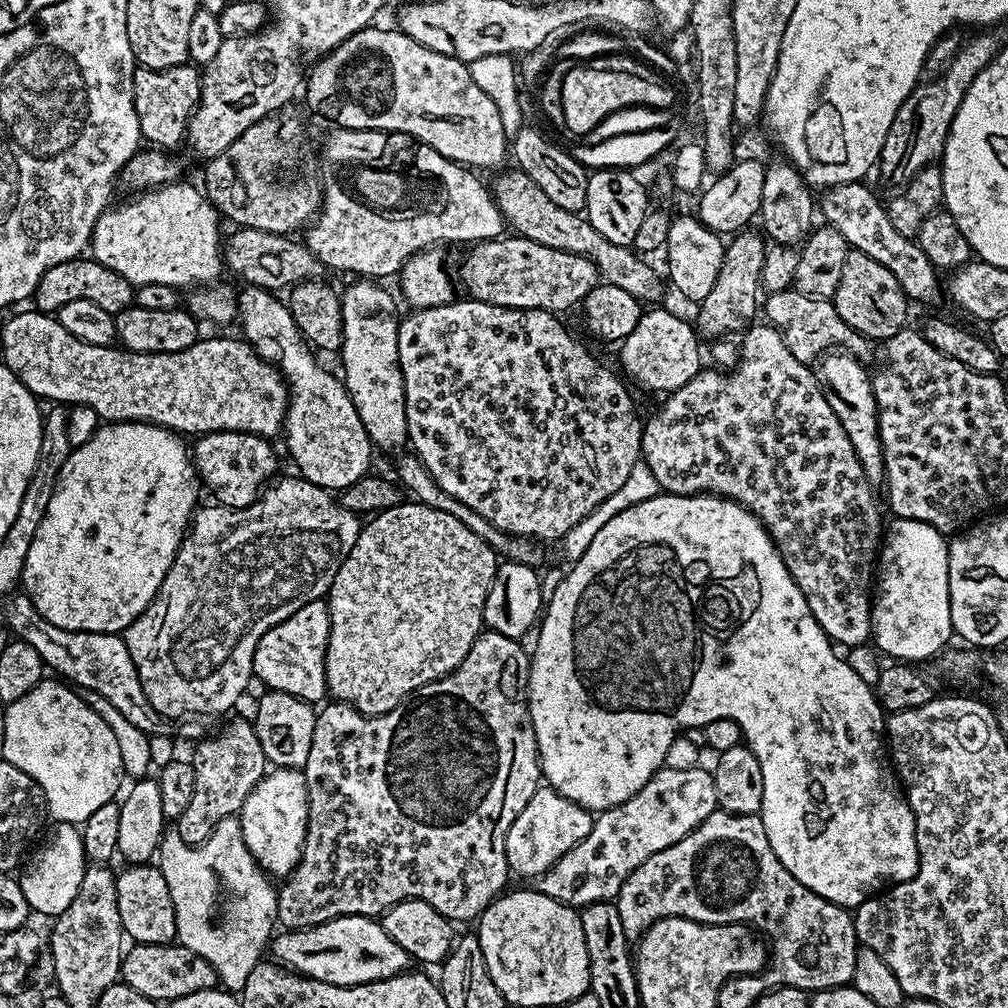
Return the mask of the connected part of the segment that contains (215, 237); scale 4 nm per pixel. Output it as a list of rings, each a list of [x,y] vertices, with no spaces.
[[[175,180],[171,184],[147,189],[129,203],[105,209],[92,232],[90,252],[93,259],[114,270],[134,286],[154,284],[192,288],[217,283],[221,279],[221,272],[224,272],[222,235],[220,236],[222,217],[197,185],[194,187],[182,181]]]

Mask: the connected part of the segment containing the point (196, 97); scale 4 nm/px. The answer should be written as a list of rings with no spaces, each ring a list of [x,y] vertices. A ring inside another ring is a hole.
[[[191,63],[179,64],[166,70],[137,67],[134,74],[134,110],[138,114],[140,135],[149,145],[160,150],[173,150],[183,145],[188,130],[188,119],[200,103],[199,67]]]

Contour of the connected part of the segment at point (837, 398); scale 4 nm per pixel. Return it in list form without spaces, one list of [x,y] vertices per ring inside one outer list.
[[[836,350],[819,361],[818,379],[823,387],[826,402],[830,402],[830,410],[838,414],[838,422],[842,422],[842,430],[846,430],[846,438],[850,438],[858,454],[858,462],[862,462],[862,470],[866,470],[869,480],[880,482],[884,479],[884,447],[880,441],[880,411],[874,398],[872,376],[864,368],[867,367],[855,356],[844,350]]]

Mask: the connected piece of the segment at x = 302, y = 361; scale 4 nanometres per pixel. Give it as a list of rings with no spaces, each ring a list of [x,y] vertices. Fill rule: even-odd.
[[[245,285],[237,293],[237,315],[239,323],[242,322],[241,335],[263,360],[277,365],[281,375],[285,377],[289,402],[285,416],[284,439],[286,438],[288,450],[297,466],[295,469],[304,480],[314,482],[319,488],[331,492],[344,491],[371,471],[373,442],[358,416],[356,404],[350,398],[348,388],[337,375],[335,377],[324,367],[318,366],[314,356],[316,354],[298,330],[287,303],[275,296],[277,295],[269,289],[252,285]]]

